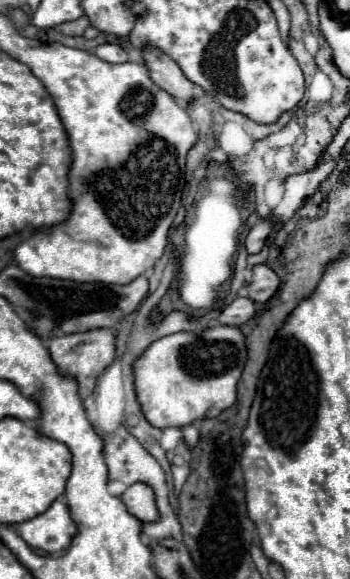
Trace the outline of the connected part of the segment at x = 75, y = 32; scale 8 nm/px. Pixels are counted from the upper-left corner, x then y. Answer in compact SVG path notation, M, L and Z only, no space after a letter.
M79 17L79 19L75 19L75 21L63 23L63 25L61 25L61 33L63 33L63 35L71 35L71 37L81 37L87 27L89 27L87 17Z

